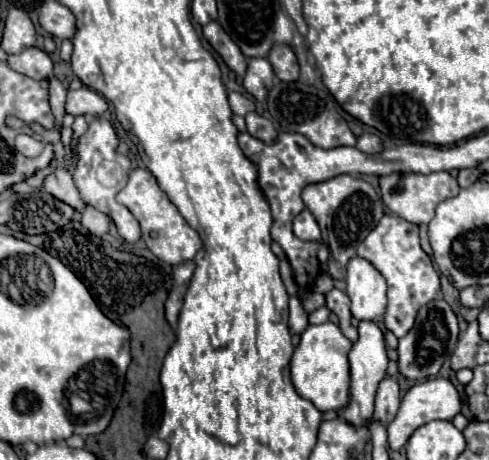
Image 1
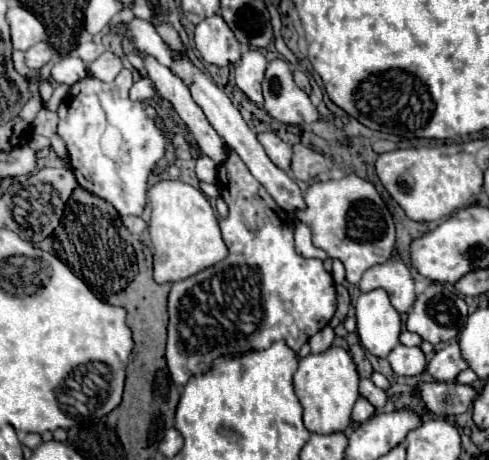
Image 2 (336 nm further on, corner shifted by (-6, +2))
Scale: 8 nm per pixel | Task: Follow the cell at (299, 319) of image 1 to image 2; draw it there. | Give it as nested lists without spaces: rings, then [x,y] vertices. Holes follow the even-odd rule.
[[[330,326],[322,328],[320,332],[316,332],[316,334],[310,338],[312,352],[324,352],[332,342],[334,342],[334,330],[332,330]]]

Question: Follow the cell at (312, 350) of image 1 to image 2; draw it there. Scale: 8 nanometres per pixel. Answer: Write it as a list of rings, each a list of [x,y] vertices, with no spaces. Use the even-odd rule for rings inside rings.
[[[330,346],[326,352],[308,354],[300,360],[294,372],[294,392],[304,408],[304,426],[316,434],[330,434],[346,430],[350,424],[350,412],[360,396],[360,376],[348,350],[342,346]]]

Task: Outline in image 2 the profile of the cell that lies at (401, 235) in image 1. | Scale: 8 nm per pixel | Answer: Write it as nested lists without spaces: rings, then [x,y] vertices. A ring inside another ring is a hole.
[[[390,256],[384,264],[376,264],[374,268],[368,268],[358,284],[362,292],[374,290],[374,288],[384,288],[390,296],[392,306],[404,314],[412,308],[416,300],[416,282],[414,276],[410,274],[410,268],[402,262],[398,256]]]

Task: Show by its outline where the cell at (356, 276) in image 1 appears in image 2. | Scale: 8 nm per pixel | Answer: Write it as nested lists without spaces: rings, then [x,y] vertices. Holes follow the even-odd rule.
[[[374,288],[360,294],[356,302],[356,322],[360,342],[370,354],[386,358],[398,344],[398,336],[402,330],[400,314],[390,304],[386,290]]]

